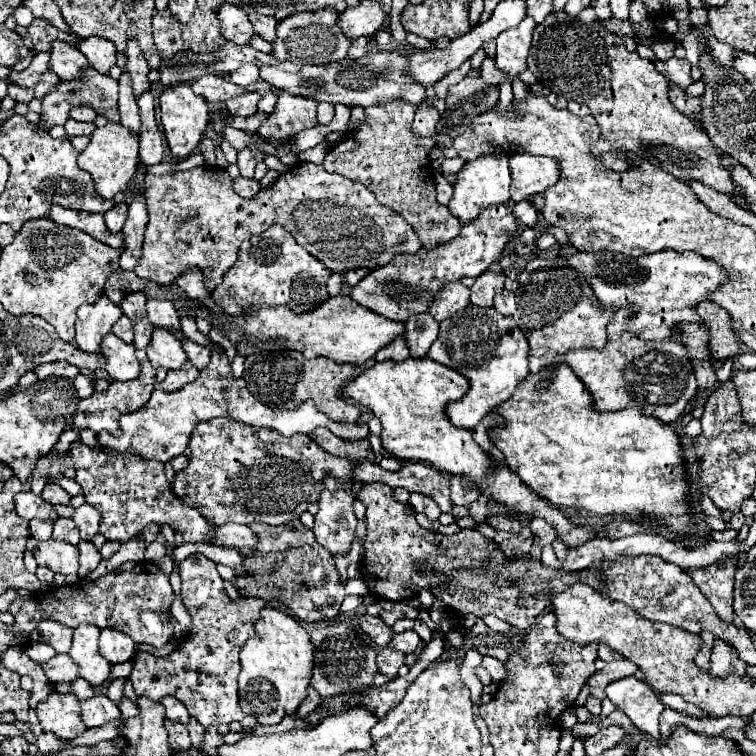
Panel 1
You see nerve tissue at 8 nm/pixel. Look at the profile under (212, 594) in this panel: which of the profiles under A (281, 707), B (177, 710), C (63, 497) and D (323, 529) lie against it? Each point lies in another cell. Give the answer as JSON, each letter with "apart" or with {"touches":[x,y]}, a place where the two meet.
{"A":{"touches":[240,660]},"B":{"touches":[180,701]},"C":"apart","D":"apart"}

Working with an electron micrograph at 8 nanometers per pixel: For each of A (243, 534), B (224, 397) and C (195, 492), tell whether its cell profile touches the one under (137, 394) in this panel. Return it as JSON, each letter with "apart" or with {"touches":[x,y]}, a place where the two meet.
{"A":"apart","B":{"touches":[123,415]},"C":"apart"}

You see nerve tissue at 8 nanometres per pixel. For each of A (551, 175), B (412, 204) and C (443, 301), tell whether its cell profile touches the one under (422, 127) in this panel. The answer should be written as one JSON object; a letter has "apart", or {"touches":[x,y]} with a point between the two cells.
{"A":"apart","B":{"touches":[414,132]},"C":"apart"}

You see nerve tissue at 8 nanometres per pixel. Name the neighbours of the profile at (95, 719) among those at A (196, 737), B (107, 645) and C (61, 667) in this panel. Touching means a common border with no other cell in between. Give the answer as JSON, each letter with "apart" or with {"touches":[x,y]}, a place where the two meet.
{"A":"apart","B":"apart","C":"apart"}

